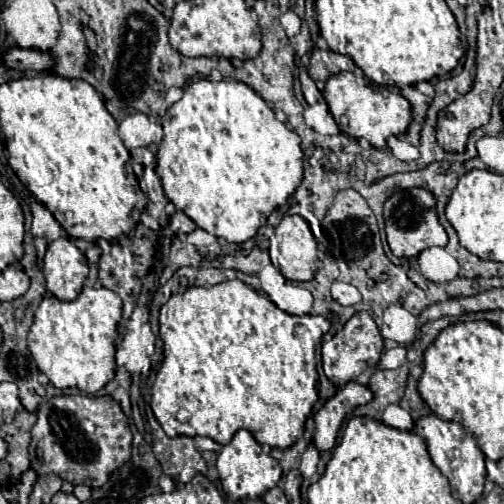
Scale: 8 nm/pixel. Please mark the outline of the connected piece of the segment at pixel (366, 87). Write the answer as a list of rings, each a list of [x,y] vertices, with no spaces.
[[[339,72],[331,76],[325,84],[323,96],[329,104],[329,112],[333,114],[337,126],[341,132],[353,136],[353,138],[365,138],[371,142],[373,148],[385,148],[389,136],[403,136],[407,134],[407,128],[413,120],[411,104],[401,94],[395,94],[387,90],[385,86],[379,86],[371,82],[365,76],[357,76],[355,72]]]

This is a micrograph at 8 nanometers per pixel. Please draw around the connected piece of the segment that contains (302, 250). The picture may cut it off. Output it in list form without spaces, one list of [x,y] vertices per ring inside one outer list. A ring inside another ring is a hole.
[[[285,216],[269,238],[270,260],[287,280],[307,282],[317,272],[317,242],[301,216]]]

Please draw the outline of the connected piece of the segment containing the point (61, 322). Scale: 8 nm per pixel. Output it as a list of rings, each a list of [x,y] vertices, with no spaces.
[[[83,288],[79,298],[73,302],[61,302],[47,294],[35,312],[33,326],[27,334],[29,352],[37,368],[49,378],[49,382],[59,388],[77,388],[85,394],[97,394],[115,376],[115,338],[117,322],[121,320],[121,298],[107,288]]]

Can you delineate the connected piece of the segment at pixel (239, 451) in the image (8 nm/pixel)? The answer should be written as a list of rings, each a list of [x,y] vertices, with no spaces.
[[[239,430],[233,436],[233,440],[227,446],[223,446],[223,450],[217,456],[217,470],[219,470],[221,486],[231,502],[237,502],[243,498],[261,498],[265,492],[269,492],[279,484],[283,474],[279,462],[273,456],[265,454],[259,442],[247,430]]]

